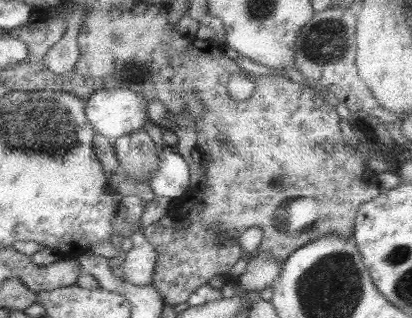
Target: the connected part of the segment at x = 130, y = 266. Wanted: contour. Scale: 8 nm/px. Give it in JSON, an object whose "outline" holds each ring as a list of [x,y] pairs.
{"outline":[[[142,229],[129,236],[132,246],[122,260],[121,279],[132,286],[142,286],[152,282],[156,256],[154,248],[144,238]]]}

